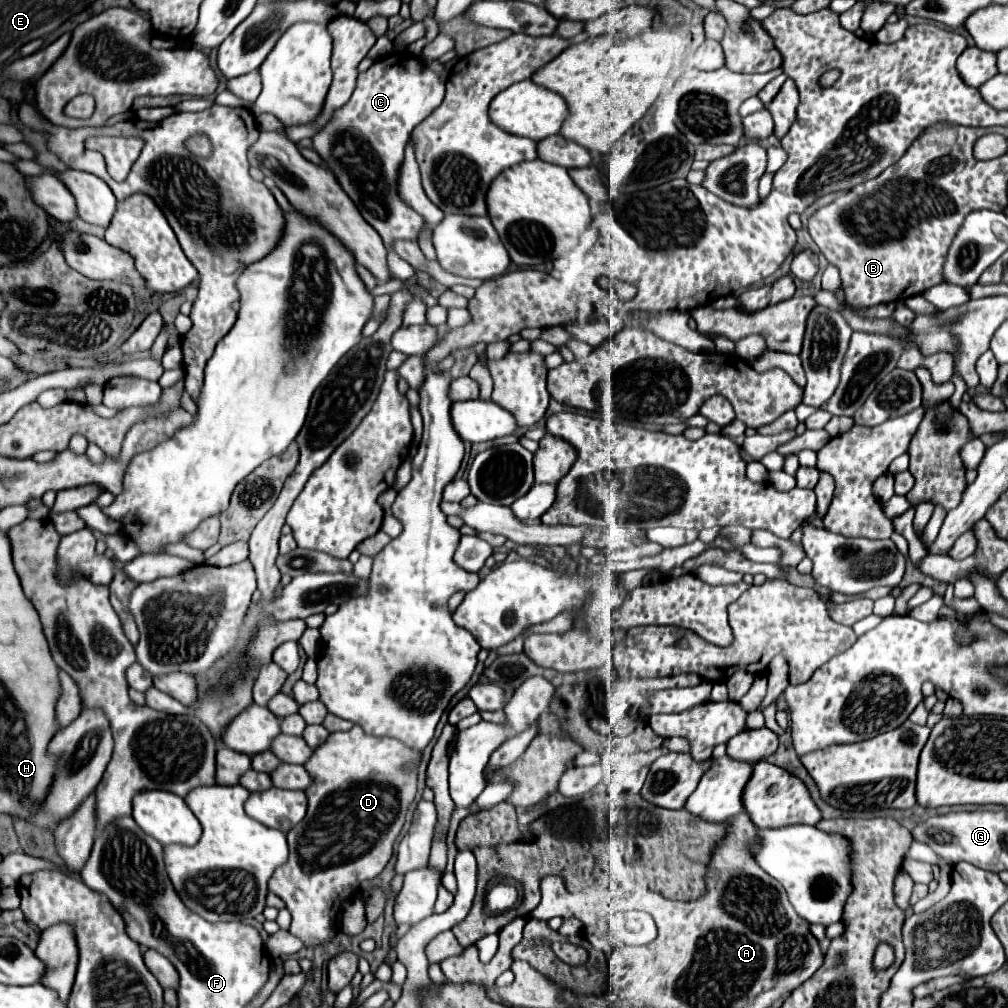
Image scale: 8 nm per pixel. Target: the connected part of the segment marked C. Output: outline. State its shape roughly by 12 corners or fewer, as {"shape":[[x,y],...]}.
{"shape":[[408,52],[358,74],[312,138],[390,250],[424,218],[398,194],[404,146],[444,82]]}

